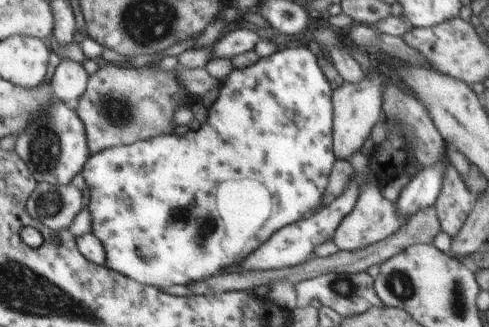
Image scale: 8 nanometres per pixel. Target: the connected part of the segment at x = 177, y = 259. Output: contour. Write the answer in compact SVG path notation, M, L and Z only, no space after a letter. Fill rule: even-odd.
M291 45L278 48L277 52L270 56L263 57L255 64L247 68L234 69L228 76L228 80L221 87L220 96L208 110L208 121L202 125L198 131L190 131L184 137L172 133L172 135L156 136L154 139L147 139L132 145L108 148L92 154L82 168L81 174L86 182L86 194L90 196L88 209L91 217L91 232L102 241L108 255L104 267L120 271L122 275L136 279L138 283L144 285L154 285L154 287L166 287L166 285L185 285L193 281L199 281L206 277L218 274L218 271L226 265L238 264L251 254L258 246L264 242L280 228L294 224L302 218L313 216L318 210L323 209L323 195L329 182L329 175L334 162L337 160L333 152L333 105L331 102L333 89L326 79L324 72L320 69L317 57L312 54L308 47L294 48ZM246 179L246 189L248 197L252 199L242 199L244 193L240 195L236 189L238 181Z

